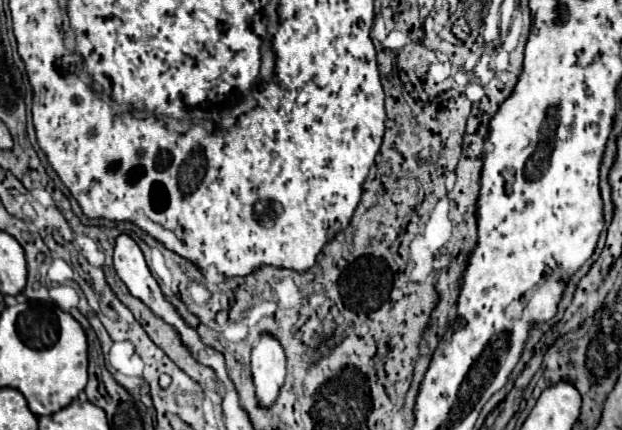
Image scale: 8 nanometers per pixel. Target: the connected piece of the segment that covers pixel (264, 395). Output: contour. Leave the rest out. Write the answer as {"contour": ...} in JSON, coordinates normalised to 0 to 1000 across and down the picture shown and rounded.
{"contour":[[[423,779],[407,807],[404,867],[416,942],[436,951],[458,891],[458,821],[436,779]]]}

